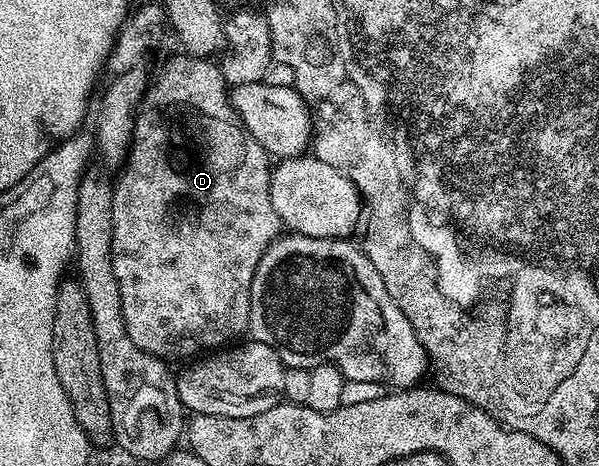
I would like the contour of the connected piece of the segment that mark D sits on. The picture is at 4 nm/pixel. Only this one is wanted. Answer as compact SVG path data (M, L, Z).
M183 56L183 61L170 61L158 73L158 78L149 82L145 93L141 94L134 115L134 131L124 164L121 166L118 181L114 185L112 199L112 267L116 271L116 283L120 287L120 300L123 303L124 323L136 347L160 357L167 363L175 363L181 357L194 359L207 351L218 351L237 342L241 333L250 328L250 292L252 279L260 259L268 251L273 241L283 232L282 220L272 207L270 194L271 158L252 139L252 135L242 125L240 115L230 102L230 89L221 68L213 60Z

